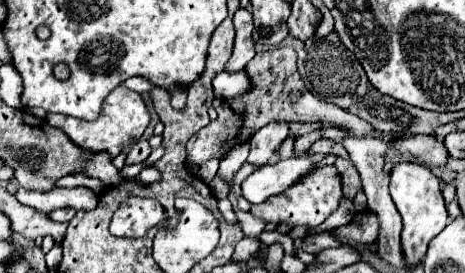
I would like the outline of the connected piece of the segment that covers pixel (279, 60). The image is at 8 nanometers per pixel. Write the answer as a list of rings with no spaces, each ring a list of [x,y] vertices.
[[[280,45],[272,51],[266,53],[258,53],[248,65],[246,71],[252,79],[252,91],[236,97],[236,99],[228,99],[222,103],[222,107],[218,107],[218,119],[210,121],[204,129],[200,129],[194,137],[188,139],[186,143],[186,151],[188,151],[188,159],[196,165],[202,165],[208,159],[222,159],[232,147],[236,147],[238,143],[244,143],[254,131],[258,131],[260,127],[264,127],[270,121],[308,121],[308,123],[320,123],[326,121],[330,125],[342,125],[342,129],[356,133],[356,135],[368,135],[368,133],[376,133],[366,121],[354,117],[352,113],[334,107],[332,103],[324,103],[320,99],[316,99],[304,85],[304,81],[298,77],[296,71],[296,51],[292,47]]]

